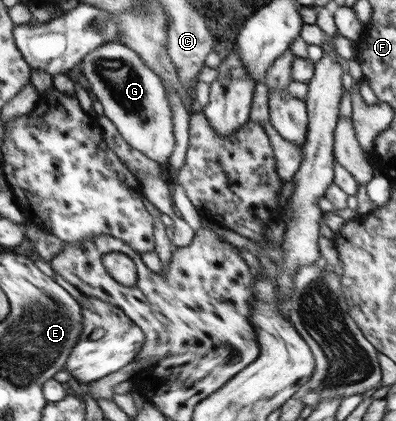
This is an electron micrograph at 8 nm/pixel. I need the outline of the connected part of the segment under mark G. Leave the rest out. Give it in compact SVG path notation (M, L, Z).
M106 43L94 48L94 51L84 55L81 60L84 78L88 80L88 90L102 105L103 116L114 126L124 142L141 152L146 158L162 164L170 159L176 147L176 136L173 132L174 115L171 113L169 98L160 80L156 80L156 72L149 69L136 56L136 52L121 43Z

